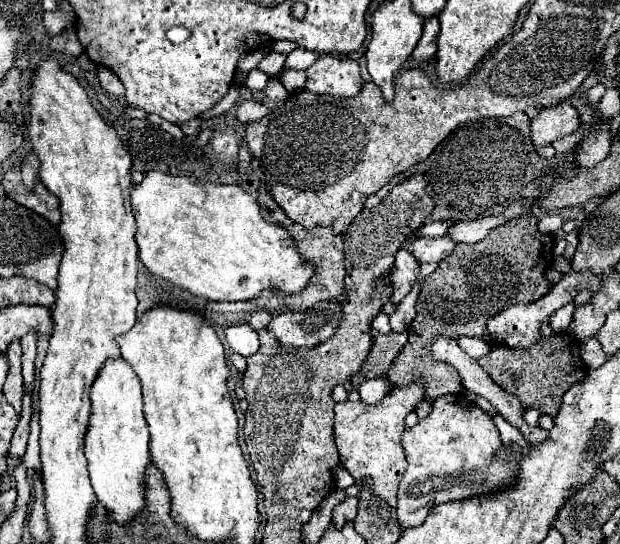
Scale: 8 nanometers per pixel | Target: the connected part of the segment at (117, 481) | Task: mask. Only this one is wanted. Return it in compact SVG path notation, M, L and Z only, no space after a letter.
M123 358L103 364L91 388L91 404L93 410L85 436L91 484L99 504L109 512L109 518L119 526L127 526L145 510L145 484L151 456L149 428L143 418L141 382Z

